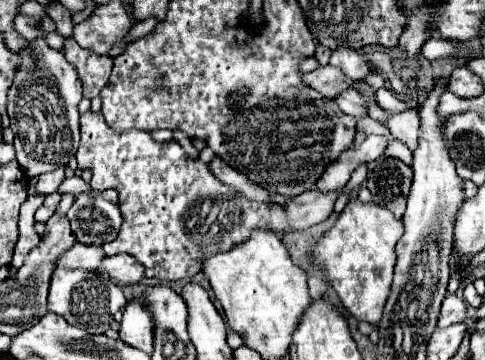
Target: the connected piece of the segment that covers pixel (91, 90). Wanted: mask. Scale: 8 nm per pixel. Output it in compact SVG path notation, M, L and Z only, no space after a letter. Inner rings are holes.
M66 38L66 60L74 64L74 68L80 74L82 86L84 86L84 98L96 98L104 84L110 78L112 72L112 58L110 56L98 56L94 52L84 50L78 46L74 38Z

